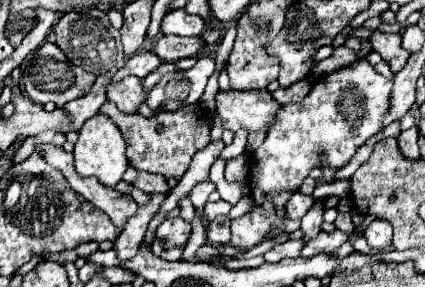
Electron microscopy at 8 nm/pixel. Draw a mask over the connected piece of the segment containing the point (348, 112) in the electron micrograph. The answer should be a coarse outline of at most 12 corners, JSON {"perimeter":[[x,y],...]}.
{"perimeter":[[366,59],[284,105],[252,153],[250,249],[326,155],[344,167],[384,127],[394,81]]}

